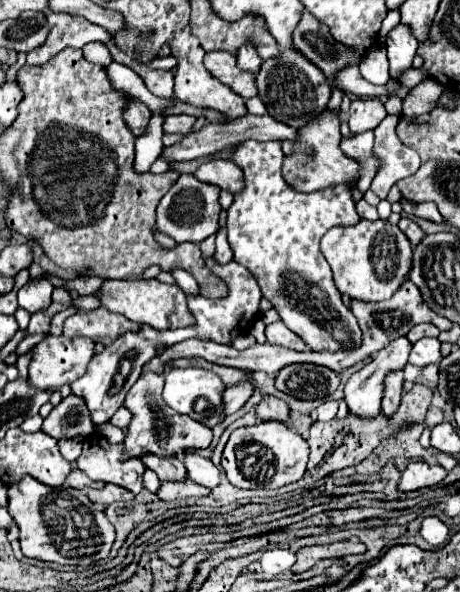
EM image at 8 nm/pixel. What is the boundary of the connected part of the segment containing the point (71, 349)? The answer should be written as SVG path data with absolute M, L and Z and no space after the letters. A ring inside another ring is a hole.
M48 337L46 341L38 343L32 351L32 361L30 361L30 369L28 369L28 385L40 389L40 391L48 391L48 389L60 389L66 383L74 383L76 379L80 379L86 373L86 367L90 363L90 359L96 355L94 351L94 341L86 339L86 337L74 337L74 339L66 339L62 337Z

